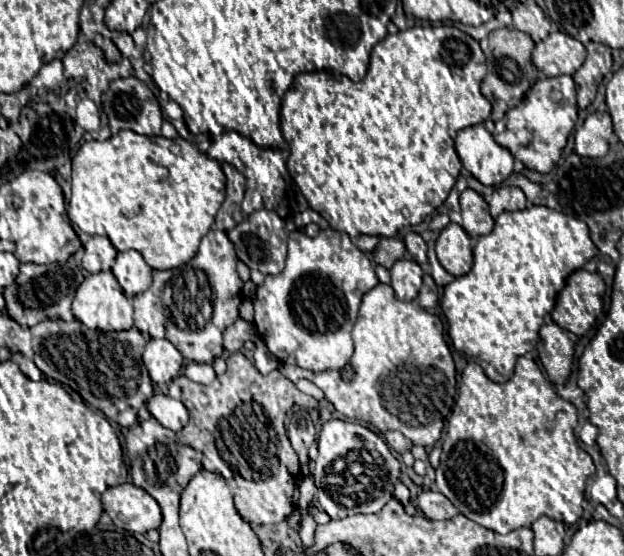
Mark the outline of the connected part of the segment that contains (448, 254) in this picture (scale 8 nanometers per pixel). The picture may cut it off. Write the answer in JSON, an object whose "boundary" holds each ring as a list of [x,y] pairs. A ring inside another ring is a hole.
{"boundary":[[[449,223],[441,231],[435,243],[435,253],[439,263],[455,277],[461,277],[471,271],[473,245],[471,245],[471,237],[465,233],[461,225]]]}

